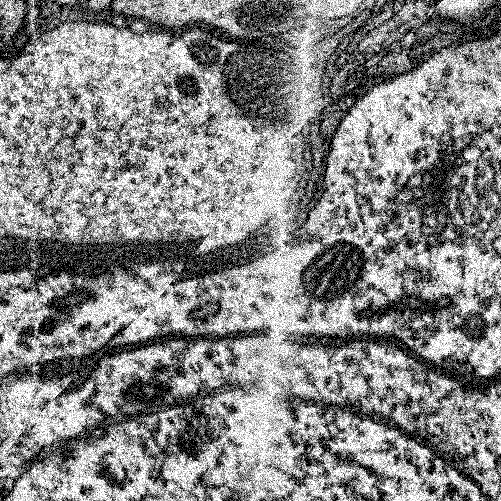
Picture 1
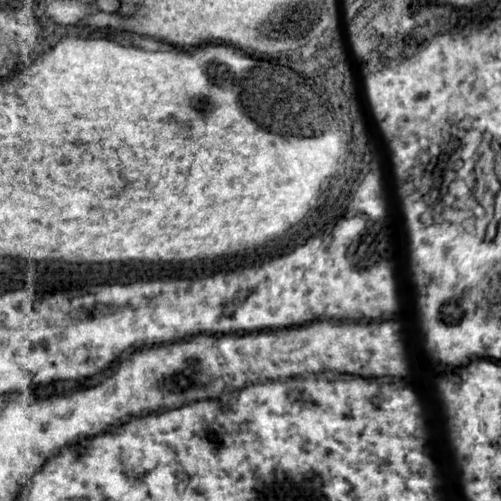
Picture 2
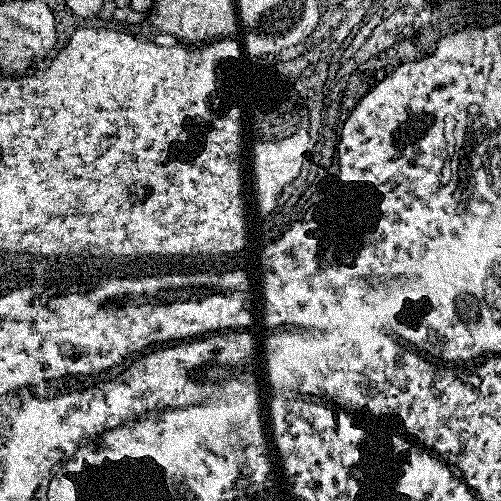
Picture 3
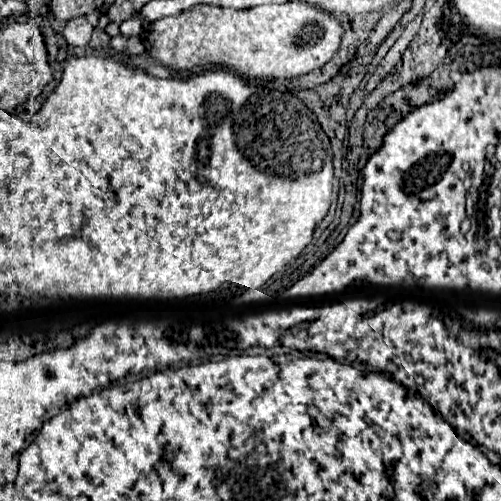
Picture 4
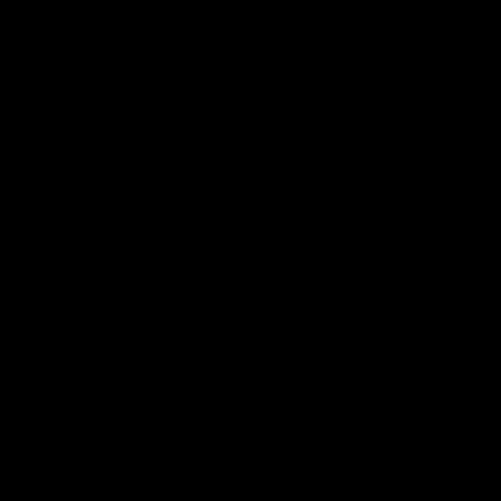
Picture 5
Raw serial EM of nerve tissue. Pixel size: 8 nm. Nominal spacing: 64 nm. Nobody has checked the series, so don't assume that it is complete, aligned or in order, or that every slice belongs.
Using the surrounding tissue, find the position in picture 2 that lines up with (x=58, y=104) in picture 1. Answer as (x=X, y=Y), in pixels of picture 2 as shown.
(x=53, y=122)

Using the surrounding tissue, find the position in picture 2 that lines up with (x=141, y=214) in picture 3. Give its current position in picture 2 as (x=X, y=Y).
(x=124, y=222)

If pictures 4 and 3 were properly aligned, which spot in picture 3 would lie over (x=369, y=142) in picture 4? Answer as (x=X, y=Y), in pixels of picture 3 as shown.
(x=354, y=106)

